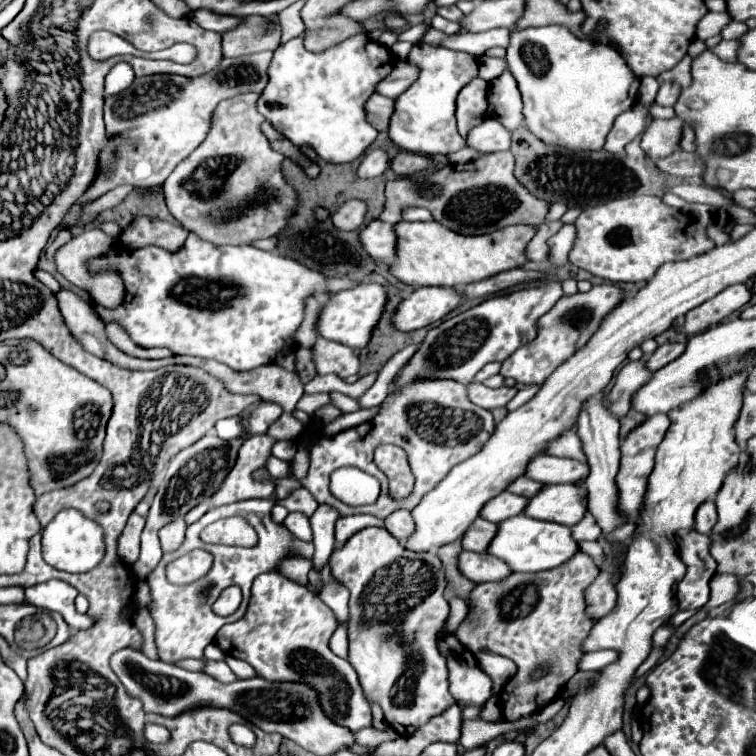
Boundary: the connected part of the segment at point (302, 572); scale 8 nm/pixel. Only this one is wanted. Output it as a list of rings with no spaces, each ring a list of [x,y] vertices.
[[[287,558],[281,566],[279,566],[279,572],[283,576],[287,576],[289,580],[295,580],[295,582],[301,582],[305,584],[307,582],[307,572],[311,568],[311,560],[305,560],[305,558]]]

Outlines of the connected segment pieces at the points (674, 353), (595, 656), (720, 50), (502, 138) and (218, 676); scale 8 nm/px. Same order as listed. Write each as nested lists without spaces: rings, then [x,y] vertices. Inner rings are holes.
[[[683,342],[663,344],[663,346],[659,346],[659,348],[647,358],[647,366],[651,366],[651,372],[655,372],[655,370],[667,366],[669,362],[677,360],[683,352],[685,352],[685,344],[683,344]]]
[[[600,650],[583,656],[579,662],[579,671],[598,671],[618,659],[618,652],[614,650]]]
[[[729,40],[729,42],[721,42],[713,48],[713,54],[717,58],[721,58],[723,62],[735,62],[737,60],[737,48],[739,48],[739,42],[737,40]]]
[[[487,118],[467,134],[465,142],[469,148],[481,154],[491,154],[499,150],[509,150],[511,134],[495,118]]]
[[[207,660],[201,672],[211,676],[211,678],[215,678],[215,680],[219,680],[219,682],[235,682],[237,680],[235,674],[229,670],[229,666],[225,662],[211,662],[211,660]]]

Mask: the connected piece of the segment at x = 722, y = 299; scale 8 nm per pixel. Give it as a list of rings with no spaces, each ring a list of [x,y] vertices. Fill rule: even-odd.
[[[745,284],[727,286],[723,292],[719,292],[711,300],[707,300],[701,306],[691,310],[691,328],[687,328],[687,334],[703,332],[709,326],[721,322],[729,314],[741,310],[749,302],[749,298],[751,298],[751,294],[745,288]]]

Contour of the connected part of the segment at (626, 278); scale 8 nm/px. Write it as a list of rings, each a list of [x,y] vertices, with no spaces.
[[[657,196],[615,198],[591,210],[583,210],[575,222],[577,244],[573,246],[571,264],[609,282],[647,282],[659,266],[681,262],[705,254],[715,244],[705,236],[705,226],[667,206]]]

